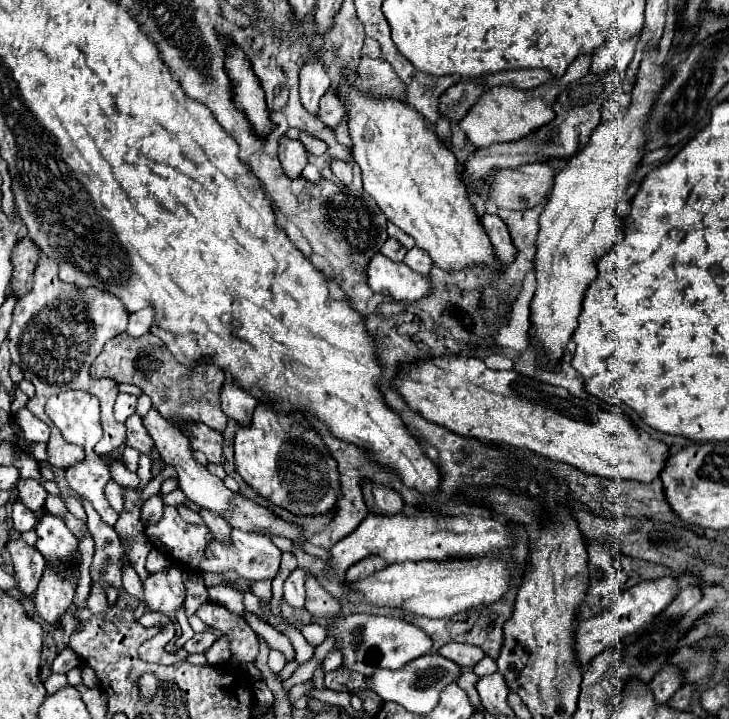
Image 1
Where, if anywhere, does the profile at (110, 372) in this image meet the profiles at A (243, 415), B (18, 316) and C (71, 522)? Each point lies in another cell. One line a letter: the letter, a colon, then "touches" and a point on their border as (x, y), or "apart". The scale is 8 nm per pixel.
A: touches (220, 399)
B: touches (97, 356)
C: apart

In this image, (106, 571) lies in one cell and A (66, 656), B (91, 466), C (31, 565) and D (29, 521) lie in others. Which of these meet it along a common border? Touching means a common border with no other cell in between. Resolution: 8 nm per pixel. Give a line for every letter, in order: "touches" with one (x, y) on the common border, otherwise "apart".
A: apart
B: touches (96, 511)
C: apart
D: apart

